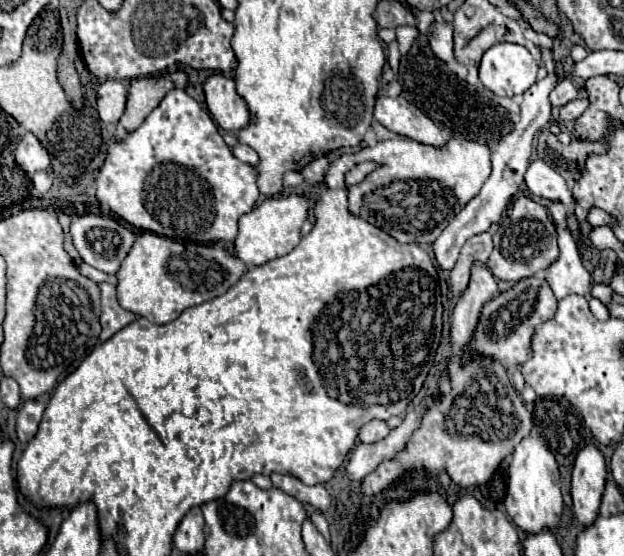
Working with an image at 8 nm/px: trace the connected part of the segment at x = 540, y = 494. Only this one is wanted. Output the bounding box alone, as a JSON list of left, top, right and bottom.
[504,437,562,533]

